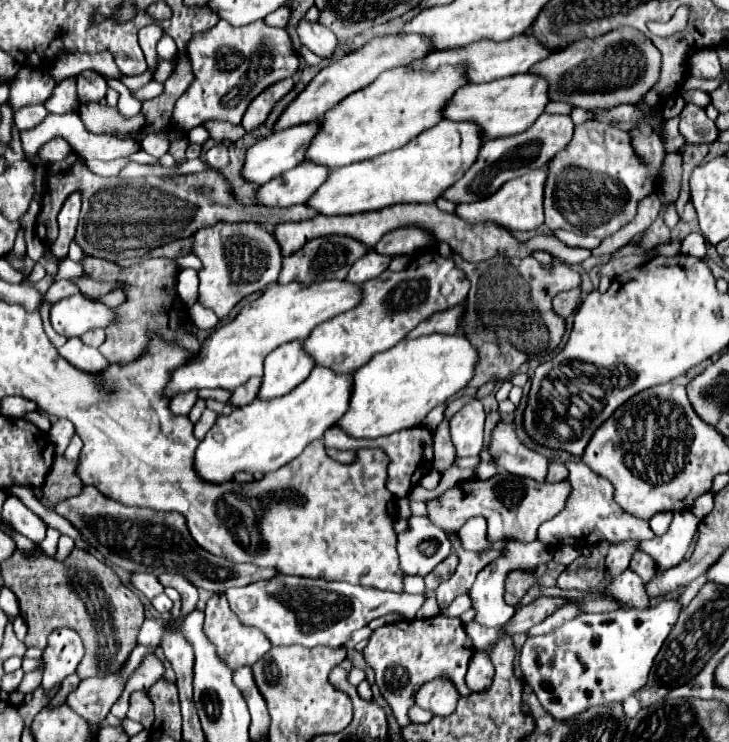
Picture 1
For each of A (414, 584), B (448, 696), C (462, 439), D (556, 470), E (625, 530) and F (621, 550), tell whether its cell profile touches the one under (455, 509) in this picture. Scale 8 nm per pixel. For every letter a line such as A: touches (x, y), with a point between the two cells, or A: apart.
A: apart
B: apart
C: apart
D: touches (556, 482)
E: touches (560, 512)
F: apart

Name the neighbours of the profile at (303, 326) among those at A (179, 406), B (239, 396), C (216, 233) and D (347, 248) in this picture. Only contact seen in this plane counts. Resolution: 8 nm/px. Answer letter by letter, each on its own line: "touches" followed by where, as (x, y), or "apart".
A: touches (184, 391)
B: touches (247, 381)
C: touches (268, 285)
D: touches (311, 283)

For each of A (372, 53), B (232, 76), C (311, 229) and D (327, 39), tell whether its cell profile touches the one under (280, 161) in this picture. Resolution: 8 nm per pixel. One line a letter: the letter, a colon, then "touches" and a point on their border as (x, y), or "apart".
A: touches (296, 124)
B: apart
C: apart
D: apart

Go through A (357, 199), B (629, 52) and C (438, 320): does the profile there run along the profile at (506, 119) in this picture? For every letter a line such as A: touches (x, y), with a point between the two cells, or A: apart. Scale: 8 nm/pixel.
A: touches (469, 120)
B: touches (546, 79)
C: apart

